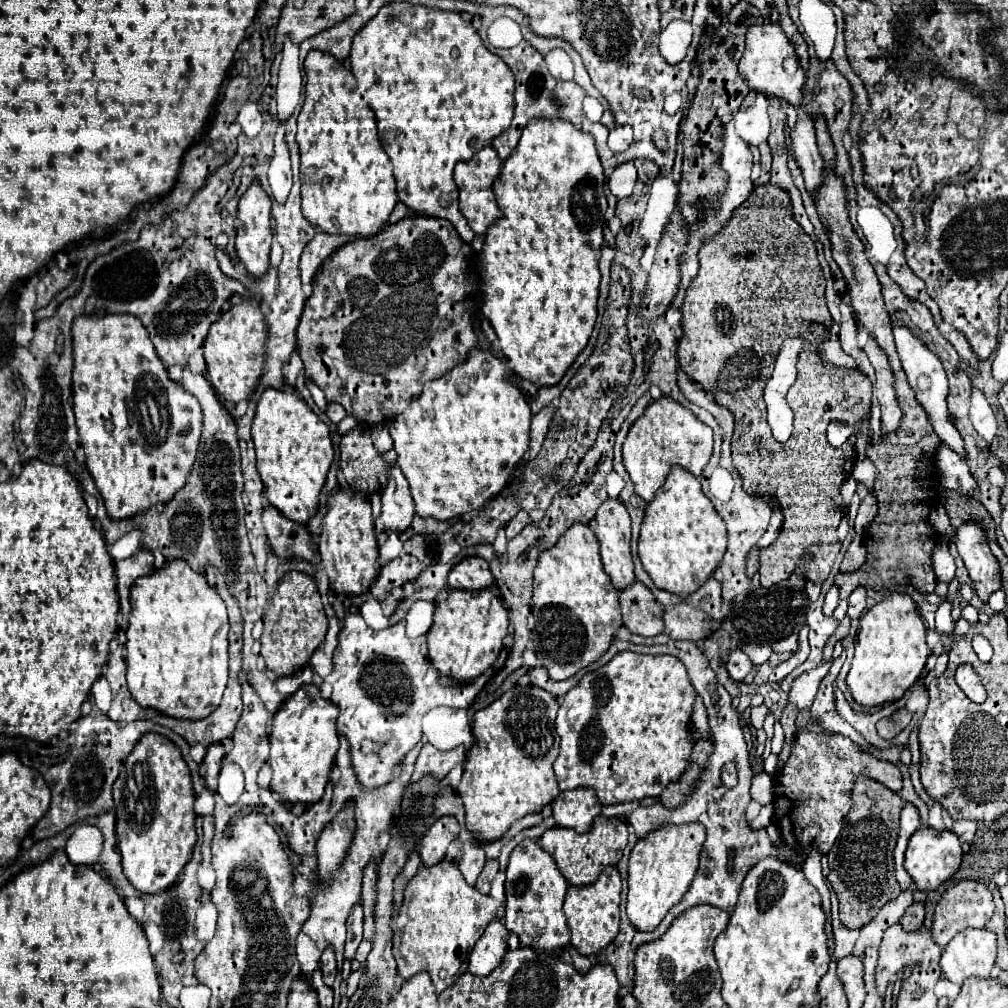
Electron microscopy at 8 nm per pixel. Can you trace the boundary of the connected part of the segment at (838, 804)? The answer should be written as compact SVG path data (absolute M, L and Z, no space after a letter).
M820 725L798 731L796 741L798 743L776 783L774 821L780 827L782 839L798 853L798 861L804 861L814 845L820 847L824 855L832 847L842 829L842 819L850 811L852 781L858 775L868 775L898 793L902 789L902 773L898 765L870 757L848 737L828 733Z

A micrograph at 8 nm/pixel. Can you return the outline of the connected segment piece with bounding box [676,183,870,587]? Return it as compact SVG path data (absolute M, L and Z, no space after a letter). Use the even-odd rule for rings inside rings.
M772 183L756 185L752 195L748 195L748 199L734 209L730 221L720 229L720 233L716 233L712 239L702 239L698 261L698 275L696 279L692 279L684 295L684 303L680 305L684 335L678 341L676 353L680 369L690 379L700 383L706 391L710 391L716 403L730 409L736 417L732 437L732 461L736 471L740 473L744 491L752 495L774 495L780 503L784 523L776 541L760 549L760 583L762 587L772 587L784 581L796 569L802 553L812 553L814 559L806 571L806 579L820 585L828 577L840 551L836 527L846 515L840 487L850 477L856 463L856 439L848 439L842 447L834 449L826 441L826 427L832 421L860 425L864 419L870 419L870 379L862 371L830 369L822 365L822 361L818 361L818 357L814 355L814 347L818 345L818 341L810 335L808 325L812 321L818 321L830 327L832 315L824 301L826 285L820 263L816 259L816 245L796 223L788 191ZM798 335L802 335L808 345L798 355L798 377L786 395L786 401L794 411L794 431L790 443L778 443L772 437L772 429L766 421L766 405L762 393L768 379L772 377L780 345L786 339Z

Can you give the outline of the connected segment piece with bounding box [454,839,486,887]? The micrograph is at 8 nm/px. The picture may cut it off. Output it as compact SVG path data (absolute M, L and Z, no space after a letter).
M456 839L454 843L462 847L462 857L458 859L458 867L460 867L466 883L474 887L474 885L476 885L476 879L478 879L482 867L484 867L484 863L486 863L484 849L478 847L478 845L472 845L472 843L468 843L468 841L462 843L460 839Z

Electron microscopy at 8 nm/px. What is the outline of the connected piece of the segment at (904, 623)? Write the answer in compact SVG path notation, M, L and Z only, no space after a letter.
M892 593L868 609L860 617L860 631L854 649L852 669L846 677L854 701L868 707L898 701L918 681L930 655L926 647L926 627L910 595Z

